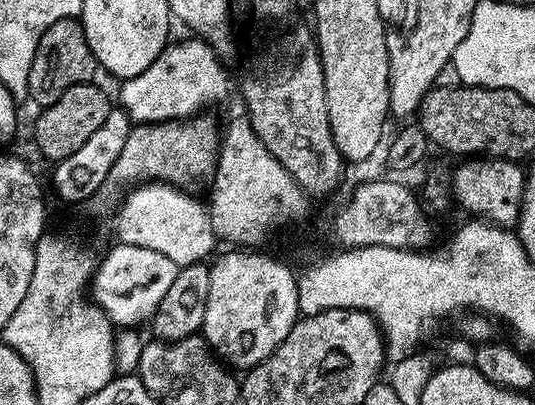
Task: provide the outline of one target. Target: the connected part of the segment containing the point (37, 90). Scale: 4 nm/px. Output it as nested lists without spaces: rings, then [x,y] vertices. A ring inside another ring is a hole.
[[[79,18],[57,20],[45,28],[33,56],[27,85],[30,101],[35,101],[39,108],[51,106],[72,86],[92,81],[95,70],[97,71],[97,63],[89,48],[89,40],[85,40],[82,21]]]

